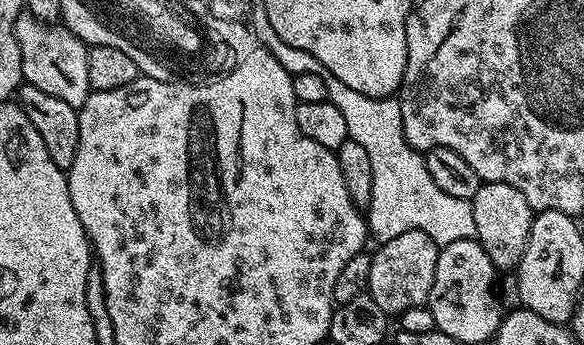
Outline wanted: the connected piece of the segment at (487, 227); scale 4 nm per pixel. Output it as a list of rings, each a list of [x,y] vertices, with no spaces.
[[[482,182],[479,192],[471,200],[475,216],[476,240],[480,242],[491,264],[497,272],[516,271],[523,260],[523,252],[527,248],[527,240],[531,232],[531,224],[535,211],[527,204],[527,196],[519,192],[519,188],[511,188],[511,184],[502,182]]]

